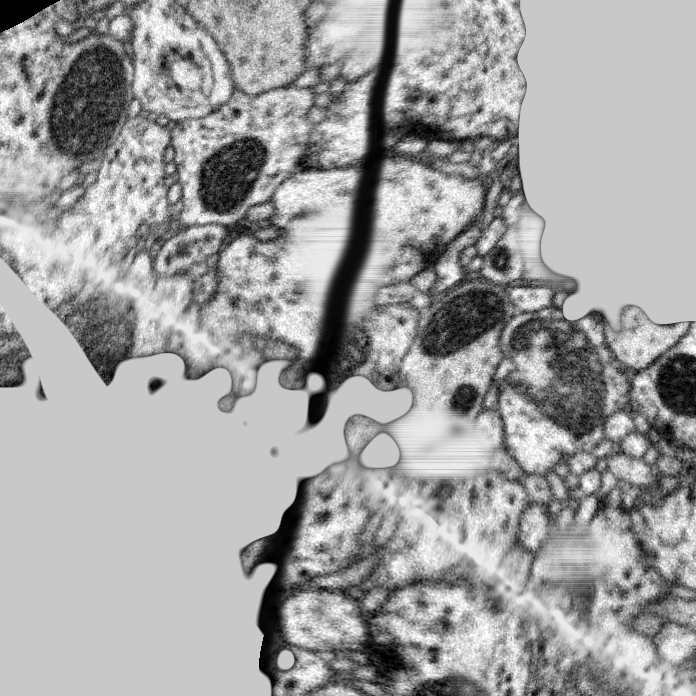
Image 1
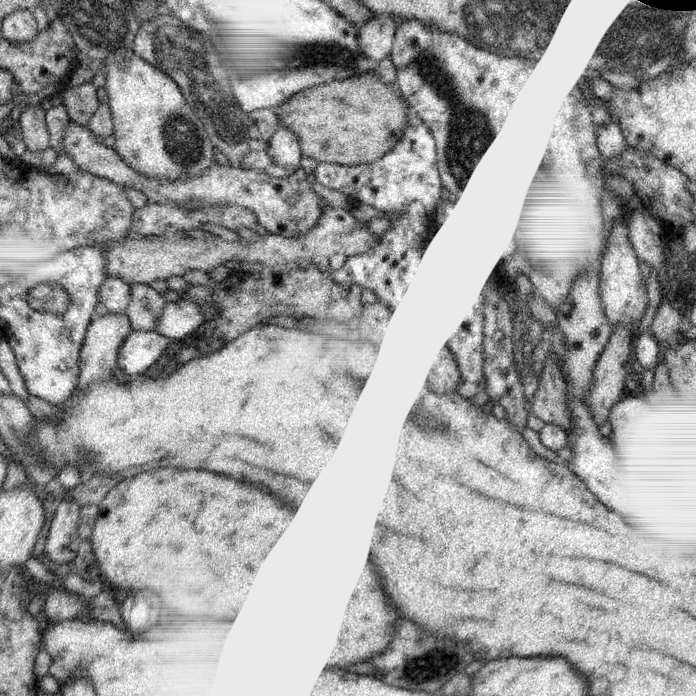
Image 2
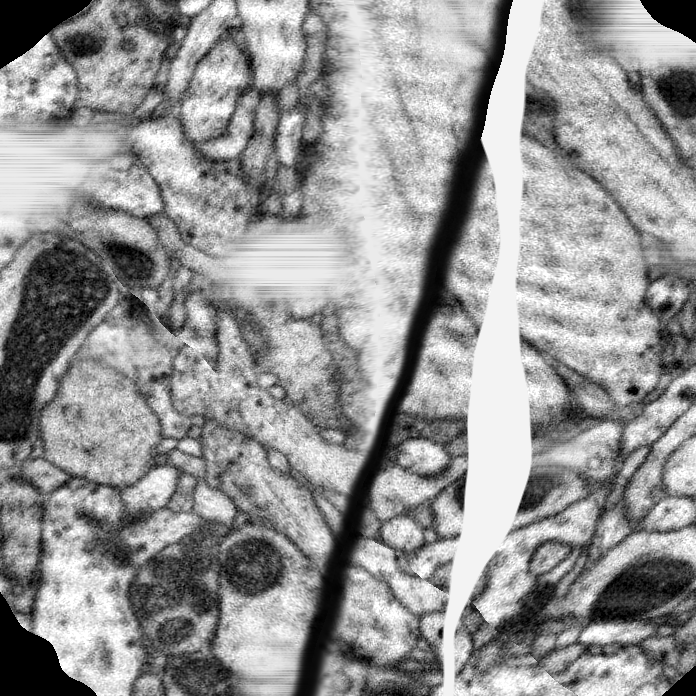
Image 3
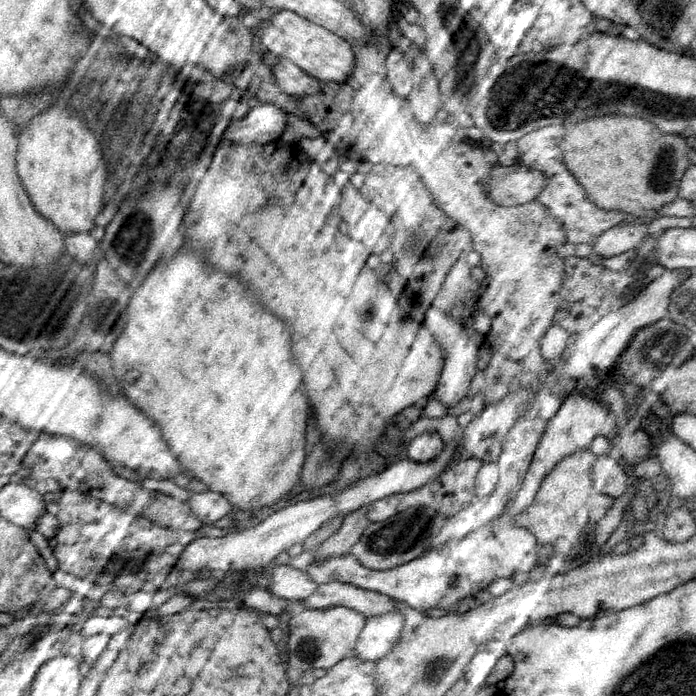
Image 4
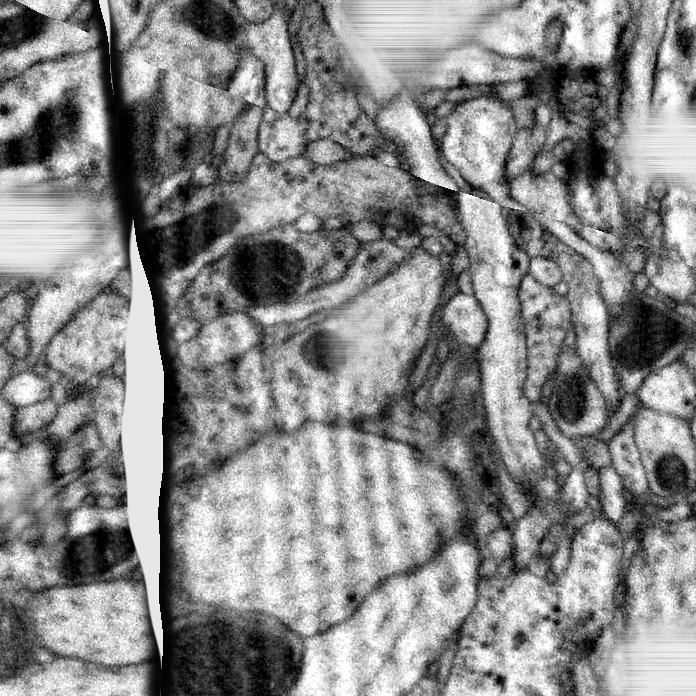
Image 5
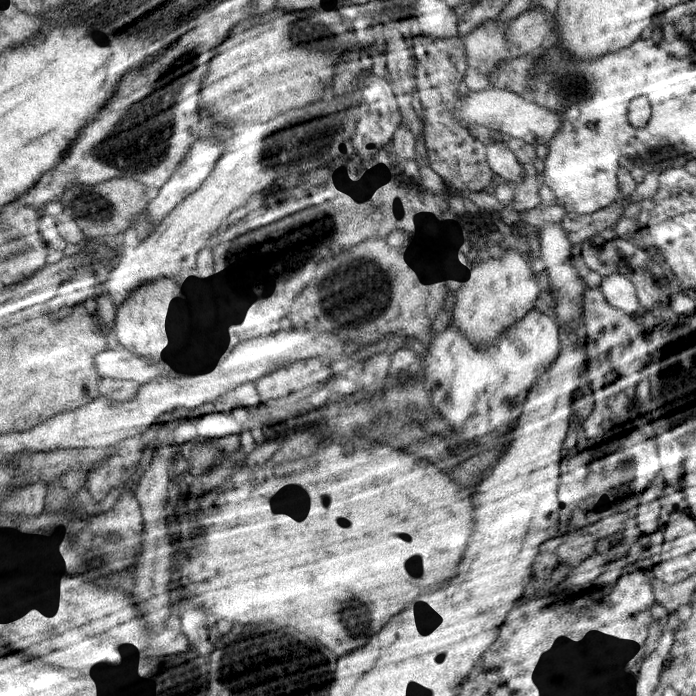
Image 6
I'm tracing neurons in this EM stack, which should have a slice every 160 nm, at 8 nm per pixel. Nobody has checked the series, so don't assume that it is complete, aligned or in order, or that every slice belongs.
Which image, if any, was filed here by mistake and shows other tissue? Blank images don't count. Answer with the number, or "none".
1

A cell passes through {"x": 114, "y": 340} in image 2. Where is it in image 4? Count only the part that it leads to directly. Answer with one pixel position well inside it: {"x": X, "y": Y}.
{"x": 393, "y": 543}

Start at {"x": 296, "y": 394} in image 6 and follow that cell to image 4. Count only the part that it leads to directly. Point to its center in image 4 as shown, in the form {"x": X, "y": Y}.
{"x": 363, "y": 222}

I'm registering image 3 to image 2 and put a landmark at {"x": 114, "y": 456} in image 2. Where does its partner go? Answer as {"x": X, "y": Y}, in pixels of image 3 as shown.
{"x": 596, "y": 421}

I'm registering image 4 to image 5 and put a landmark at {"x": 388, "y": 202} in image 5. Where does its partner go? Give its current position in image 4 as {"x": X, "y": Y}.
{"x": 518, "y": 315}

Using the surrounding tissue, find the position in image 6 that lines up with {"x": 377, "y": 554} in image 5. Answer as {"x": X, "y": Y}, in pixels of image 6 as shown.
{"x": 406, "y": 590}

